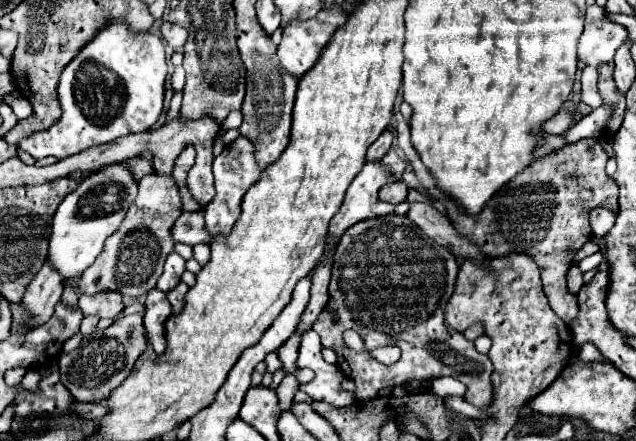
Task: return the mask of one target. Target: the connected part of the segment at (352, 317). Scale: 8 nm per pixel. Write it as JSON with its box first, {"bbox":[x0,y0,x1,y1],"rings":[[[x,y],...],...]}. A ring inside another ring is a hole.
{"bbox":[313,219,493,407],"rings":[[[367,219],[367,221],[361,221],[361,223],[353,225],[349,231],[345,231],[345,239],[341,239],[341,243],[339,243],[339,247],[337,247],[337,251],[335,251],[335,257],[333,257],[333,271],[331,271],[331,285],[329,285],[331,301],[329,301],[329,307],[327,307],[329,313],[335,313],[335,315],[337,315],[337,323],[329,323],[327,329],[317,329],[317,327],[313,327],[313,329],[321,335],[323,347],[333,349],[333,351],[337,353],[337,367],[345,373],[347,379],[351,379],[351,381],[355,383],[355,395],[357,395],[359,401],[369,401],[369,399],[373,399],[373,397],[377,395],[377,391],[381,391],[385,385],[407,385],[407,383],[413,381],[413,379],[429,381],[429,379],[433,379],[433,377],[445,377],[445,375],[449,375],[449,377],[455,377],[455,379],[459,379],[459,381],[463,381],[463,383],[467,385],[465,401],[469,401],[469,403],[475,405],[475,407],[487,407],[487,405],[489,405],[489,399],[493,399],[493,389],[491,389],[491,383],[489,383],[489,379],[491,379],[491,369],[493,369],[493,367],[491,367],[491,363],[489,363],[489,357],[487,357],[487,355],[481,355],[481,353],[475,349],[475,345],[465,339],[463,333],[453,331],[453,329],[445,323],[445,317],[443,317],[445,303],[447,303],[449,297],[453,295],[453,287],[455,287],[455,281],[457,281],[457,273],[459,273],[457,259],[455,259],[445,247],[433,243],[433,239],[429,239],[429,237],[427,237],[419,227],[415,227],[413,223],[407,223],[407,225],[393,225],[389,219],[373,219],[373,221]],[[347,329],[353,329],[353,331],[357,331],[357,333],[361,335],[361,339],[363,339],[363,343],[365,343],[365,351],[363,351],[363,353],[357,353],[357,351],[353,351],[353,349],[349,349],[349,347],[345,345],[343,333],[345,333]],[[383,345],[397,345],[397,347],[401,349],[401,359],[399,359],[395,365],[389,365],[389,367],[387,367],[387,365],[381,365],[379,361],[375,361],[375,359],[371,357],[371,351],[377,349],[377,347],[383,347]]]}

